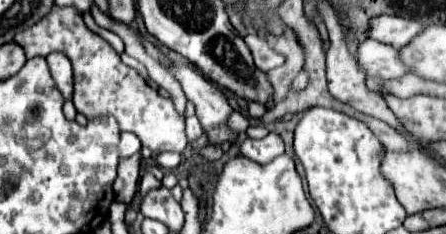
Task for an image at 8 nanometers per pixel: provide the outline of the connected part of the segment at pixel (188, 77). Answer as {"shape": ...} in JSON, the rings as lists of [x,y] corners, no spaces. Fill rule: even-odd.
{"shape":[[[171,62],[169,72],[181,82],[187,100],[195,104],[197,118],[203,126],[203,132],[207,134],[207,140],[211,144],[237,142],[239,132],[231,130],[227,124],[227,118],[233,112],[233,108],[229,106],[225,94],[221,94],[221,90],[201,72],[179,62]]]}

